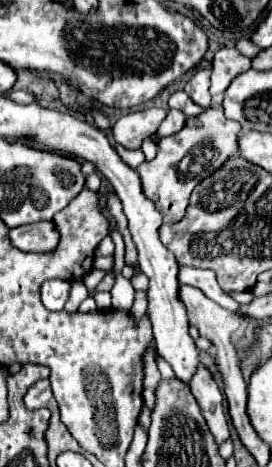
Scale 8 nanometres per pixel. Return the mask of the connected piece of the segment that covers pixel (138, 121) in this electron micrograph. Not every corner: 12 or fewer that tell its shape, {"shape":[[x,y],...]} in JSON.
{"shape":[[146,107],[114,123],[114,139],[128,149],[160,127],[166,109]]}

